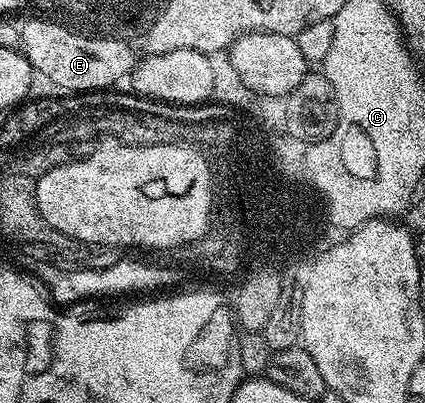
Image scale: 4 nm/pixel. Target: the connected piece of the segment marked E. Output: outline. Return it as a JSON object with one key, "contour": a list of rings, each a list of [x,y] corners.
{"contour":[[[28,23],[18,28],[20,50],[31,68],[38,71],[50,83],[63,87],[66,93],[89,93],[102,91],[121,84],[122,72],[130,65],[130,52],[121,43],[105,43],[74,39],[47,24]]]}

